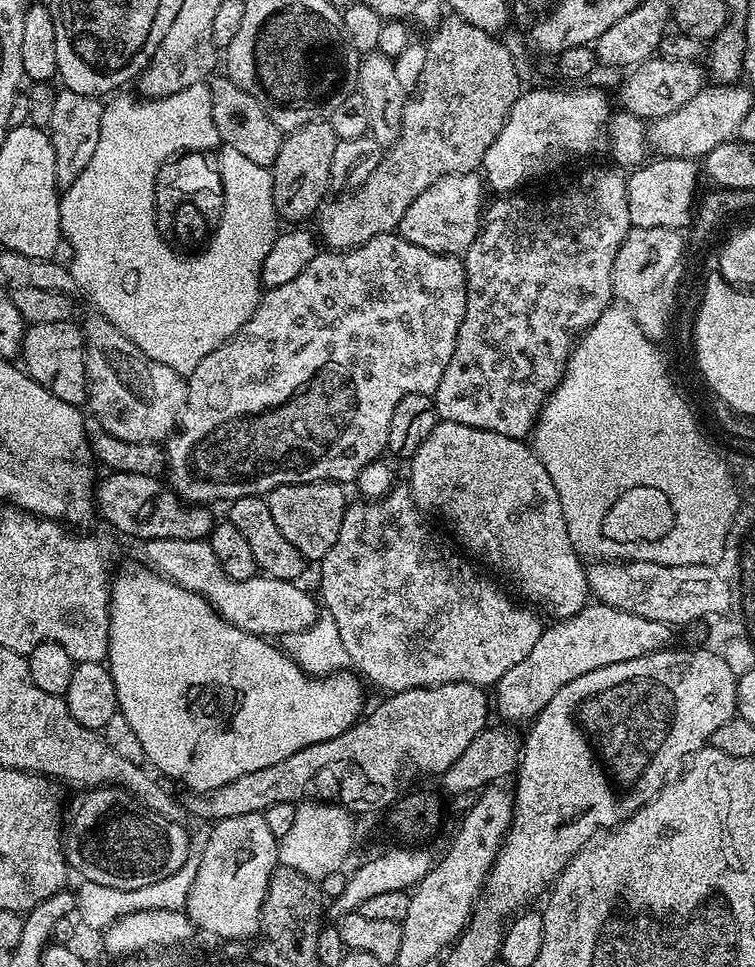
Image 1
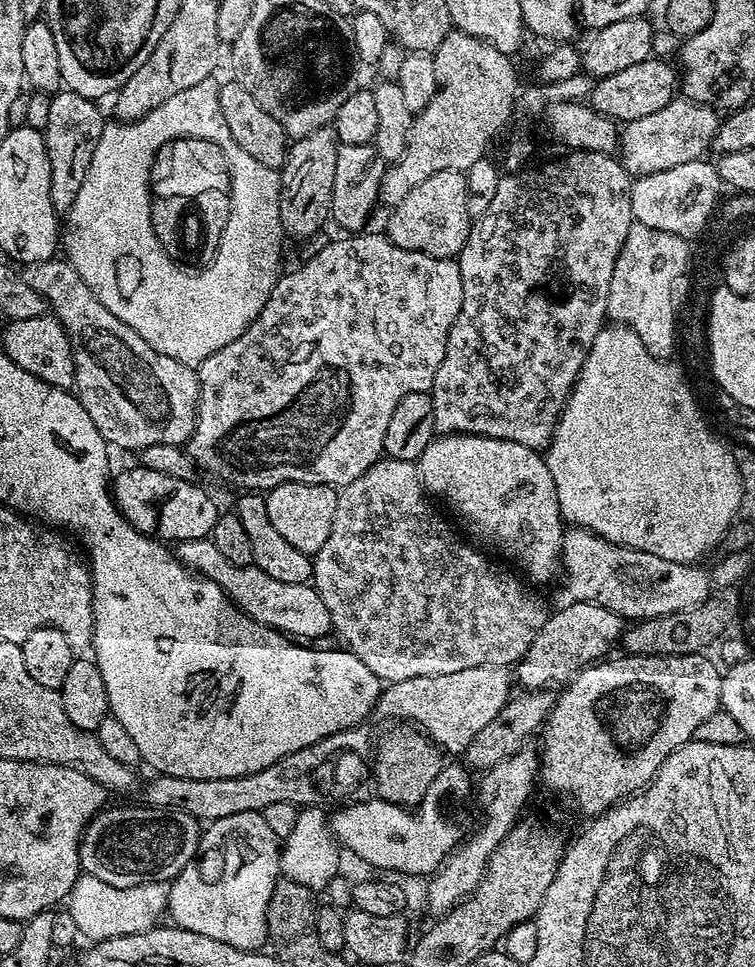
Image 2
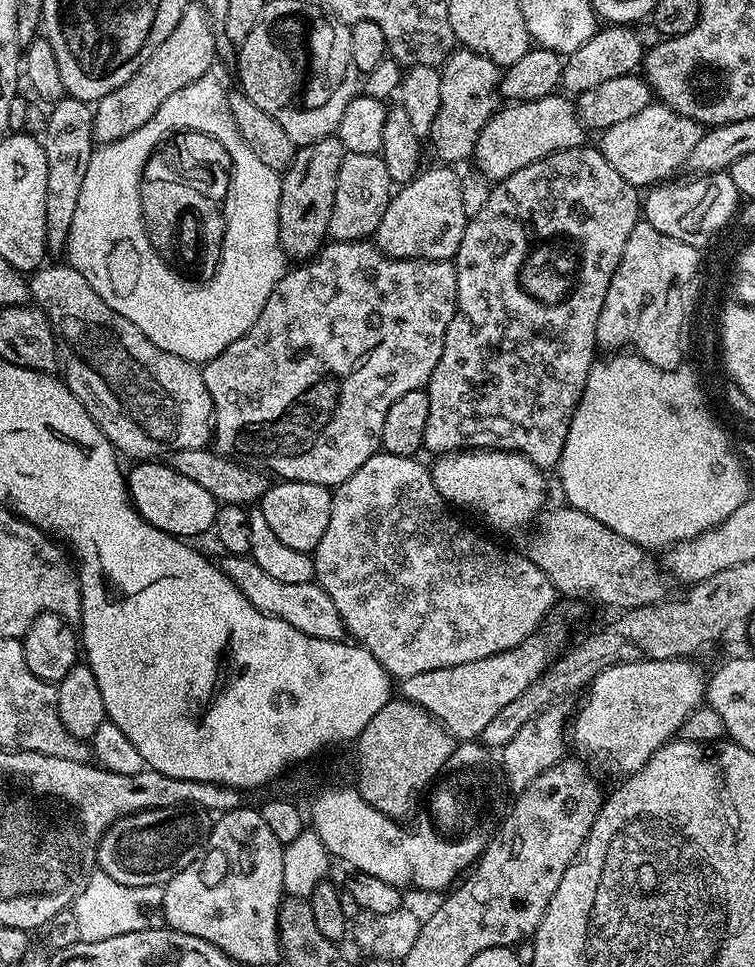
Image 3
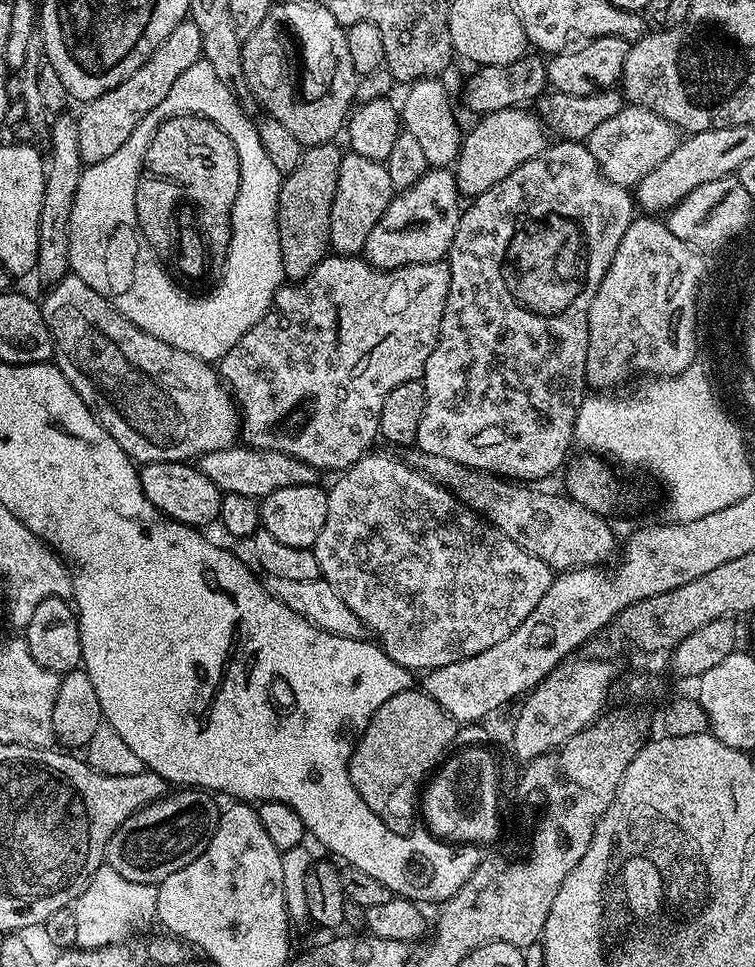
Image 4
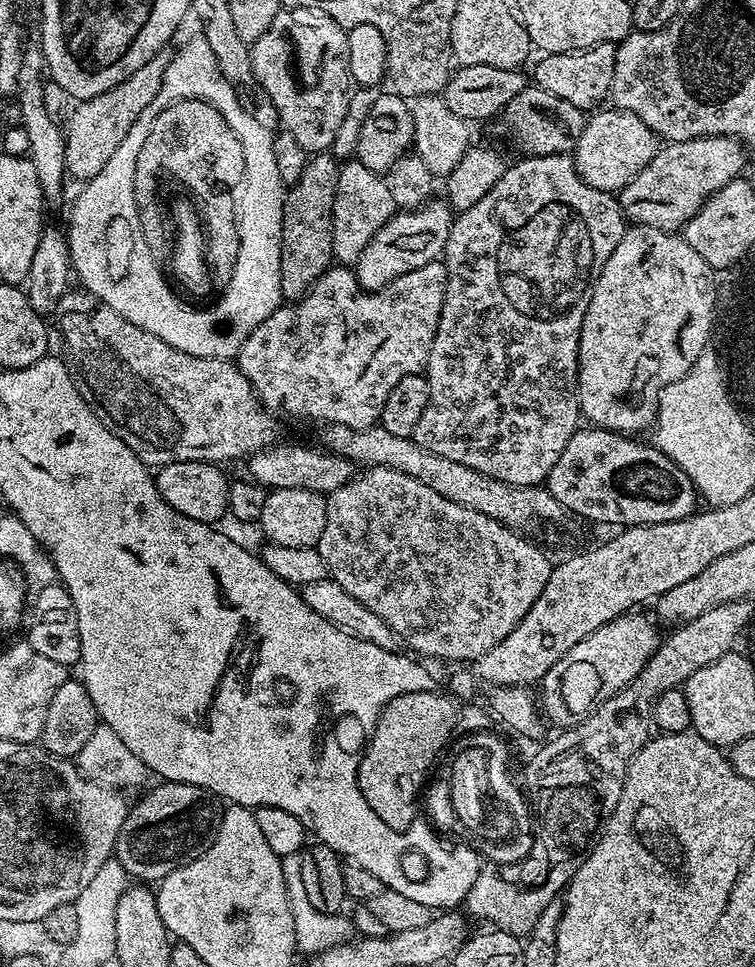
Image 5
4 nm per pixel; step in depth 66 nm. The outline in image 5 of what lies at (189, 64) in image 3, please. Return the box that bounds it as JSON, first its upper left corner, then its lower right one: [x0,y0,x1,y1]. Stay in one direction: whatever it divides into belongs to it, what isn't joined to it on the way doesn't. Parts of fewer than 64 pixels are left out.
[64,54,169,182]

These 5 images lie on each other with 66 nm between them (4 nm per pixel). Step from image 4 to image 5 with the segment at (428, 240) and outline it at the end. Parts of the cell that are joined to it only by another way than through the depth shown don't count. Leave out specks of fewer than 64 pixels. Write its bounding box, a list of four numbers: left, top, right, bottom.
[354,198,453,292]

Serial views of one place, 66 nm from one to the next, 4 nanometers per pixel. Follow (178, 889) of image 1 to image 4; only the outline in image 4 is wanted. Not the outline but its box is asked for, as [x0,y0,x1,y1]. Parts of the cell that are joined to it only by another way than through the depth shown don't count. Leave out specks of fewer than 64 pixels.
[72,863,157,949]

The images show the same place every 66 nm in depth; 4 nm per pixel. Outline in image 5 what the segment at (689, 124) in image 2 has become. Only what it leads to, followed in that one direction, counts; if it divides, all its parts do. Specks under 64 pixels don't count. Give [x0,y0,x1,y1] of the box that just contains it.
[574,110,658,193]

